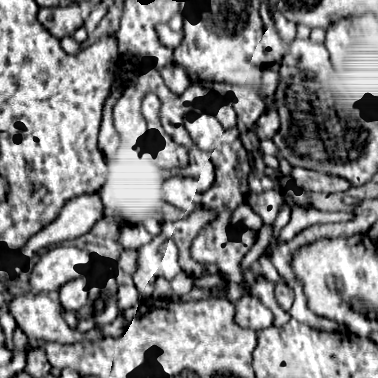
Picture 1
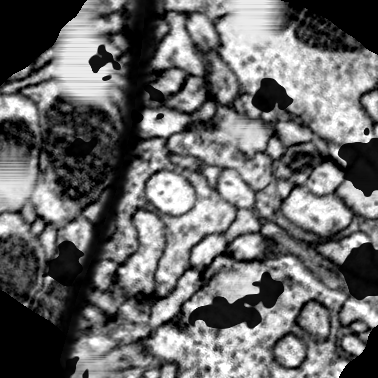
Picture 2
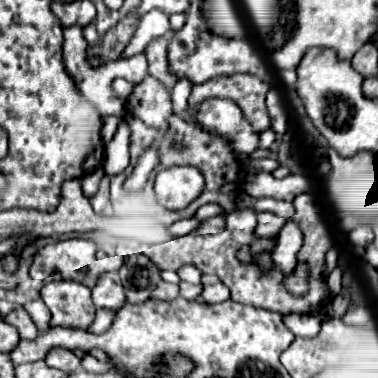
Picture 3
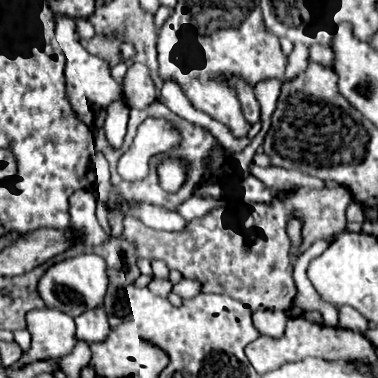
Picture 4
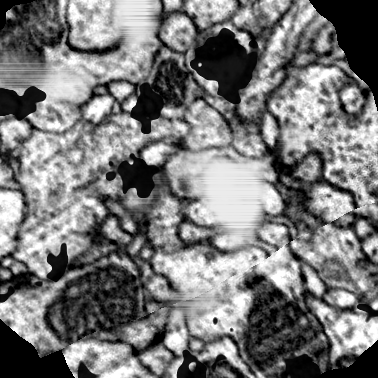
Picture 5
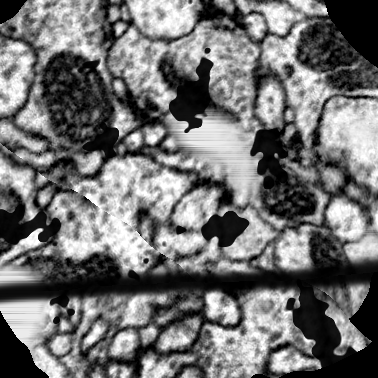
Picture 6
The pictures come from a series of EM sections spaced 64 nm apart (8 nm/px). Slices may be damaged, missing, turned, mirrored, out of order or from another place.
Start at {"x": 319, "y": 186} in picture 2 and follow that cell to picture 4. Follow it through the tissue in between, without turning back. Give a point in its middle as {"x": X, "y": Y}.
{"x": 92, "y": 328}

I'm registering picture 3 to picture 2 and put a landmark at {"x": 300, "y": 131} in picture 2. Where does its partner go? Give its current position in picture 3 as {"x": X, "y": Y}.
{"x": 157, "y": 303}

